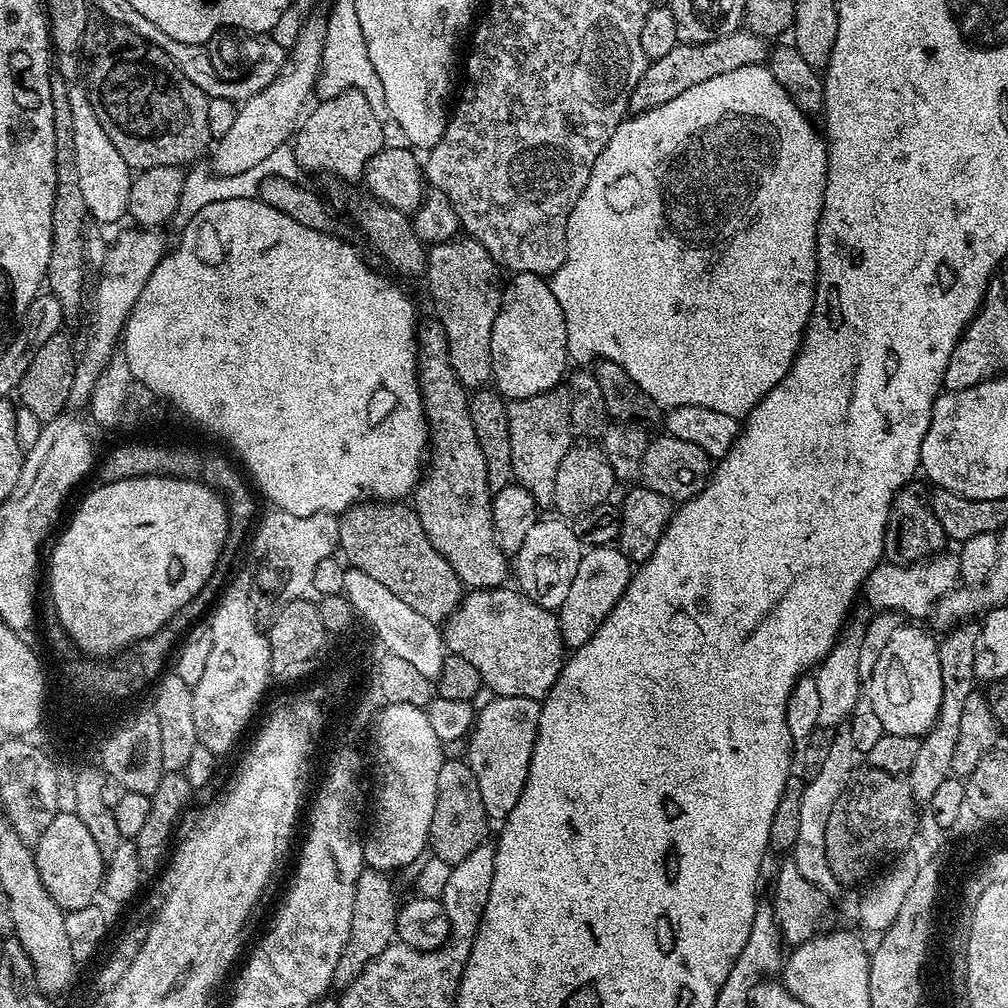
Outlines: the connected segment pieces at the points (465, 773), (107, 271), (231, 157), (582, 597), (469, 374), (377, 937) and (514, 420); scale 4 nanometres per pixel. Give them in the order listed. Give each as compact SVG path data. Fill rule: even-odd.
M445 759L442 770L438 770L438 794L434 802L434 818L428 831L433 857L450 865L462 862L466 854L478 850L478 846L489 839L488 826L490 819L483 809L481 791L470 765L463 759Z
M131 227L122 231L115 242L107 247L106 259L100 265L102 274L94 290L94 320L84 352L82 348L77 359L74 381L70 388L68 408L72 410L85 409L89 405L99 377L116 354L125 322L137 303L138 295L166 254L166 242L159 229Z
M307 21L300 31L298 42L289 49L287 62L279 75L272 80L270 86L264 87L237 107L239 110L236 116L213 149L211 167L215 173L232 175L250 170L295 135L304 112L304 102L313 95L319 79L324 29L323 21Z
M607 544L589 547L580 557L578 571L570 584L569 593L557 613L560 633L565 645L572 650L580 648L598 630L610 610L626 590L632 578L632 562L619 547Z
M471 238L442 241L427 249L428 288L444 315L442 327L448 335L448 357L454 374L469 390L485 387L492 380L490 334L494 318L498 318L500 299L504 297L500 275L502 269L486 246Z
M365 867L360 873L354 890L354 918L350 926L350 938L346 942L346 950L342 950L342 958L338 958L338 966L334 969L332 988L343 990L348 988L362 974L362 970L370 961L382 954L386 946L396 940L396 913L398 899L387 875Z
M557 386L549 392L534 394L534 398L522 398L508 404L514 480L526 490L530 490L530 494L540 506L553 499L559 463L574 445L574 429L571 422L572 395L569 387Z

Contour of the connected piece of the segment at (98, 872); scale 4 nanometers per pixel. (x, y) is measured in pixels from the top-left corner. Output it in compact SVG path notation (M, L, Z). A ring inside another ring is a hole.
M57 811L50 826L46 826L46 834L42 834L34 846L34 851L38 878L42 878L46 894L50 894L50 898L54 898L56 905L65 912L73 912L97 903L104 882L106 857L98 850L94 837L86 831L82 818L78 818L75 811L67 811Z

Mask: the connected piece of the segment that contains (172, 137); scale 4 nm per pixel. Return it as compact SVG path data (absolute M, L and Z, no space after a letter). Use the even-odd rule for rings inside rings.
M116 26L111 29L106 46L95 60L96 65L86 79L88 97L94 106L94 114L98 114L98 122L102 122L102 130L110 134L110 142L118 146L118 154L122 154L129 168L143 170L156 166L192 166L204 151L209 151L214 140L212 116L208 113L210 97L198 90L190 78L182 75L161 48L134 34L134 30Z

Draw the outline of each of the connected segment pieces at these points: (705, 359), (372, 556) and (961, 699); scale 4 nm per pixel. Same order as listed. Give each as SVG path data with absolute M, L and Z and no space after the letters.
M764 64L742 66L729 76L692 86L662 106L625 119L594 162L590 182L568 215L568 261L550 277L552 293L566 318L569 357L593 352L593 357L618 362L661 410L706 406L718 414L744 418L767 392L781 384L792 369L816 301L816 231L828 185L828 146L808 120L776 81L771 67Z
M361 502L352 505L338 518L338 548L351 567L382 582L407 605L440 626L464 599L466 589L454 566L450 566L446 558L434 550L415 511L404 506L400 502Z
M957 626L939 641L942 668L941 710L938 712L936 724L921 739L920 749L907 777L912 793L920 802L928 802L934 798L934 792L938 786L952 776L954 750L958 750L958 726L962 726L962 709L966 706L966 698L969 694L977 691L978 688L978 681L974 674L977 629L968 627L972 626Z

